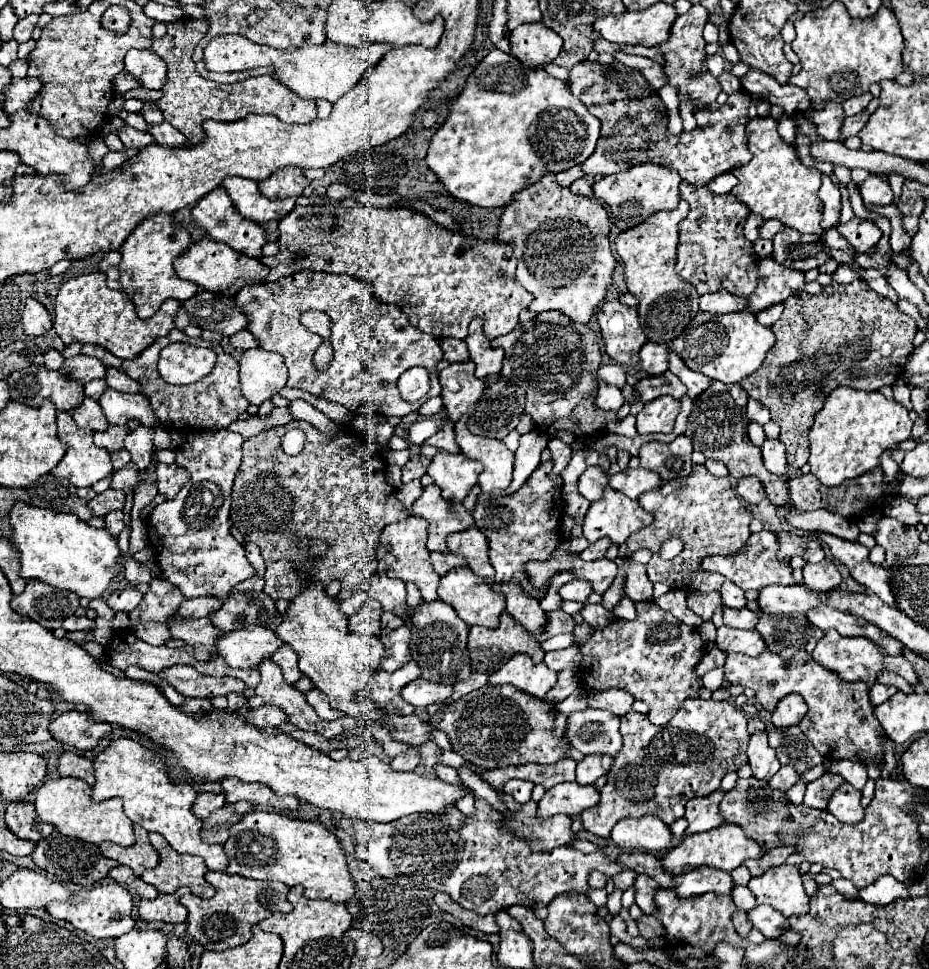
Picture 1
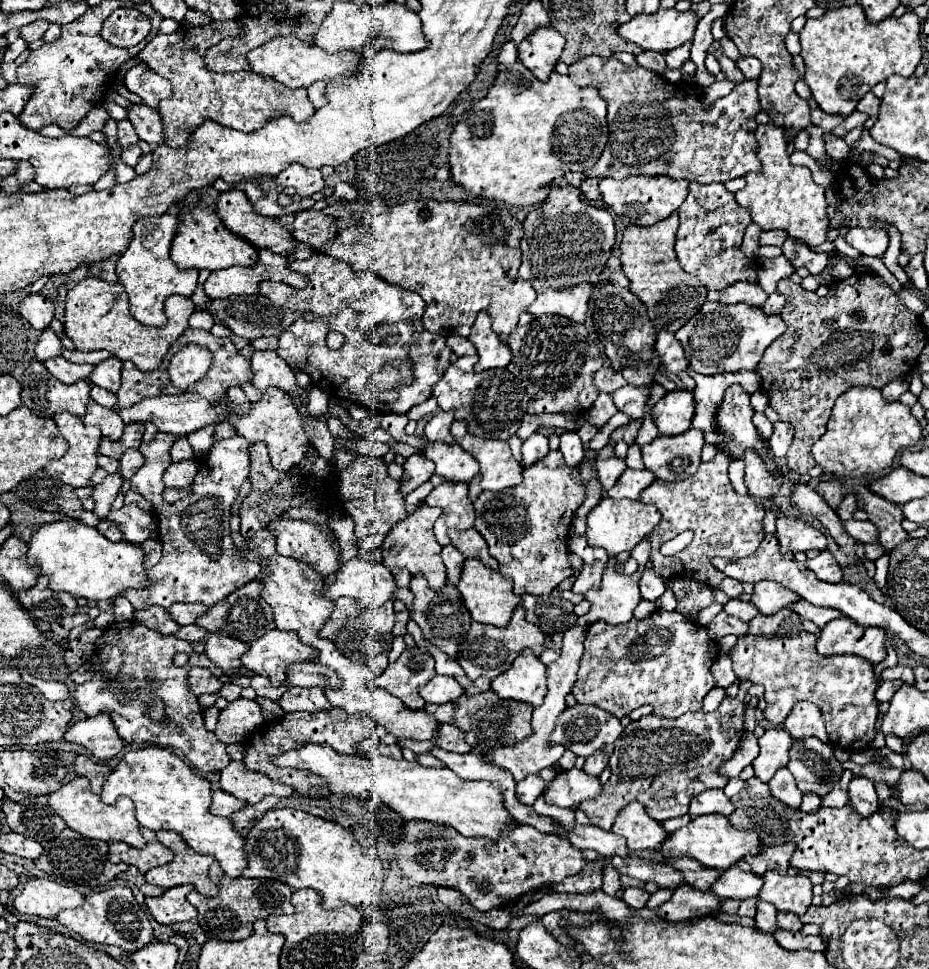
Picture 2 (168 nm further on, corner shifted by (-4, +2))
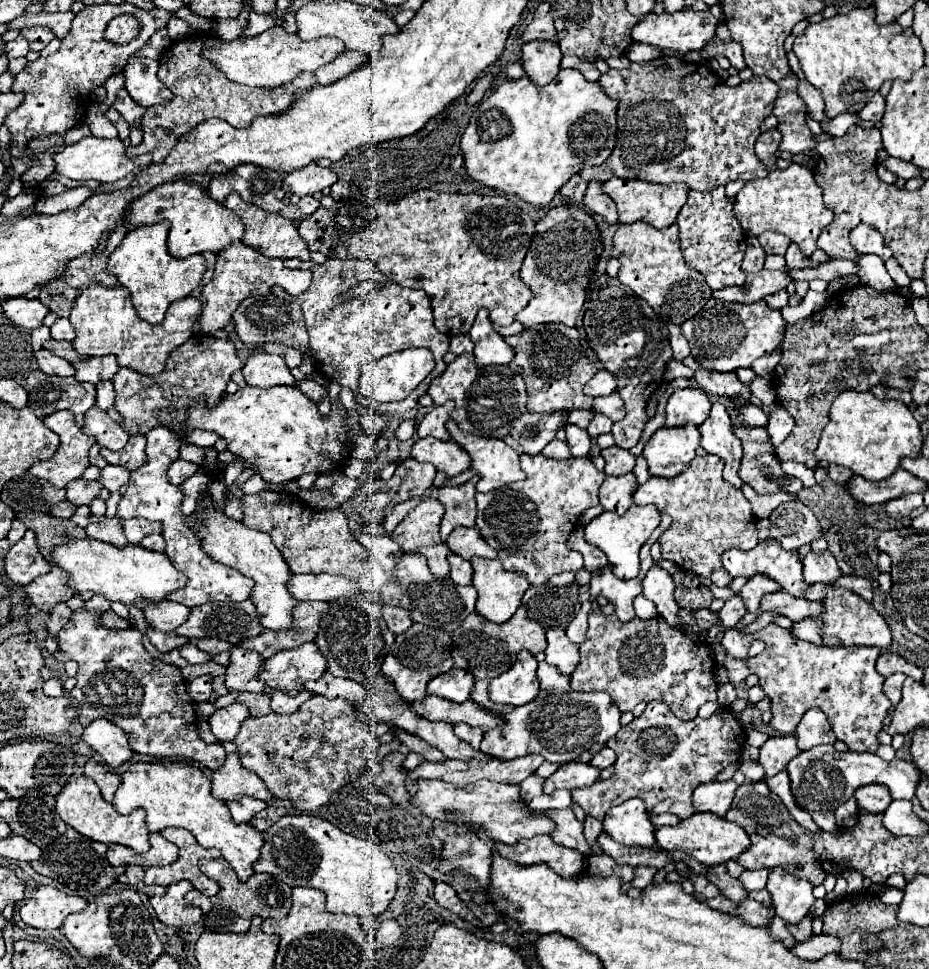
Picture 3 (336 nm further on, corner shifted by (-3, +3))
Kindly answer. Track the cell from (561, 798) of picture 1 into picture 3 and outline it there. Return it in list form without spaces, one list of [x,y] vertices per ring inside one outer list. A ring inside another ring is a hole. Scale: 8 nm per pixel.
[[[567,762],[557,768],[553,776],[545,780],[543,792],[553,794],[555,790],[577,790],[577,788],[591,788],[599,780],[599,768],[583,762]]]

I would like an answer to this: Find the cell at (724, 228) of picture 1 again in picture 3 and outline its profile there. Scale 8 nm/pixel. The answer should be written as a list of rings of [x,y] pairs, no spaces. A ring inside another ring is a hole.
[[[717,186],[709,192],[689,190],[689,198],[677,216],[677,226],[685,264],[701,272],[713,290],[745,284],[741,260],[747,244],[743,228],[735,218],[735,198],[725,196],[725,186]]]

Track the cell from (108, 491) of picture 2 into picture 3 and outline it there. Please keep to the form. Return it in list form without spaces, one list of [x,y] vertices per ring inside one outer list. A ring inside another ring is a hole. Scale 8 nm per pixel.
[[[79,478],[79,480],[73,480],[65,490],[67,490],[67,500],[69,502],[73,502],[77,506],[81,506],[81,504],[89,506],[97,498],[97,494],[103,490],[103,486],[97,480]]]

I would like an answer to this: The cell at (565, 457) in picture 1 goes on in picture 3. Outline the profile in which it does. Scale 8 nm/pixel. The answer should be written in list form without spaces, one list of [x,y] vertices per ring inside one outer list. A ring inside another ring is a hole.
[[[565,426],[567,430],[567,444],[569,444],[569,450],[571,450],[571,456],[575,458],[581,458],[581,456],[589,456],[589,450],[591,450],[591,438],[587,434],[587,430],[581,430],[577,426]]]

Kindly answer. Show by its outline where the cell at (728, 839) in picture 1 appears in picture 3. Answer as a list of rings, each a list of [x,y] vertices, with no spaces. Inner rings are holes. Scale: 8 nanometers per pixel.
[[[695,812],[693,816],[681,820],[681,824],[677,824],[677,826],[661,826],[655,830],[655,838],[657,838],[657,846],[661,850],[665,850],[665,852],[683,850],[705,866],[725,864],[727,860],[737,858],[743,850],[749,848],[749,836],[745,834],[745,830],[741,826],[737,826],[735,822],[729,822],[725,818],[707,814],[707,812],[701,812],[701,814]]]

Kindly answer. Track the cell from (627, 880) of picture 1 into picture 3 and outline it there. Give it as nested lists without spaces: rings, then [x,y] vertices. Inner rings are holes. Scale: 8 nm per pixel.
[[[635,868],[635,878],[633,878],[633,886],[635,888],[645,888],[647,884],[651,884],[653,876],[655,876],[655,868]]]

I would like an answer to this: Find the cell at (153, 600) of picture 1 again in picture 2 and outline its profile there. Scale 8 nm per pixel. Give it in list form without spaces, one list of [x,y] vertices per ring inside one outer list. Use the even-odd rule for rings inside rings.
[[[150,607],[150,609],[144,609],[144,611],[136,611],[134,613],[134,619],[162,635],[176,635],[180,625],[174,623],[168,615],[166,609],[160,609],[160,607]]]

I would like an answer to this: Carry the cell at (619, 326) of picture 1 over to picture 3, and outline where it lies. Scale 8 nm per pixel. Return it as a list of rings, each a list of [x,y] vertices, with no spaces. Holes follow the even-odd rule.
[[[603,274],[589,286],[583,326],[589,336],[589,344],[597,352],[605,370],[617,378],[617,392],[625,402],[627,416],[613,424],[611,434],[619,448],[629,450],[641,438],[641,432],[649,420],[645,414],[647,400],[661,386],[665,364],[673,356],[669,348],[667,324],[657,314],[653,316],[653,308],[643,298],[635,296],[629,286]]]

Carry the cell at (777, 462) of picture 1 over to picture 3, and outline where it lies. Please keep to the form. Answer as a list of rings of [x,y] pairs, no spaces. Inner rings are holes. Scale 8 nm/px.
[[[777,406],[777,410],[771,414],[769,424],[767,424],[767,432],[769,432],[769,438],[771,438],[773,448],[777,448],[777,446],[791,434],[793,424],[795,424],[795,422],[793,422],[793,418],[789,416],[789,412],[785,412],[785,408]]]

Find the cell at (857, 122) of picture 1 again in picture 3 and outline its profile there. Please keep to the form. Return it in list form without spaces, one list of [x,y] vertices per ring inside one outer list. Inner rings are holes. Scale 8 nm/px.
[[[845,112],[845,114],[841,114],[841,116],[835,116],[835,118],[831,118],[829,122],[825,122],[825,124],[821,124],[823,126],[823,130],[827,132],[827,134],[831,134],[831,136],[835,136],[835,138],[839,138],[839,136],[843,136],[851,126],[855,126],[859,122],[859,116],[857,114],[851,114],[851,112]]]

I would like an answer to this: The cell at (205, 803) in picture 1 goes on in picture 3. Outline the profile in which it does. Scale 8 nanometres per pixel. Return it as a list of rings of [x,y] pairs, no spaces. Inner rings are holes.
[[[243,798],[243,800],[235,800],[235,802],[225,802],[227,808],[231,810],[231,818],[241,824],[241,822],[249,822],[259,810],[263,810],[267,804],[255,798]]]

